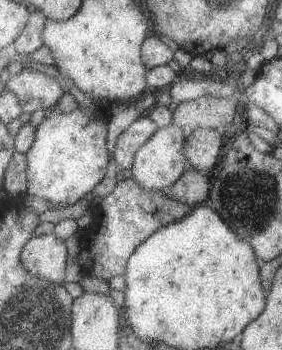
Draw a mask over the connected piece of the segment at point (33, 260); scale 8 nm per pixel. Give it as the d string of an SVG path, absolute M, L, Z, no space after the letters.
M56 235L33 237L22 250L21 258L32 275L57 284L67 281L68 247Z

